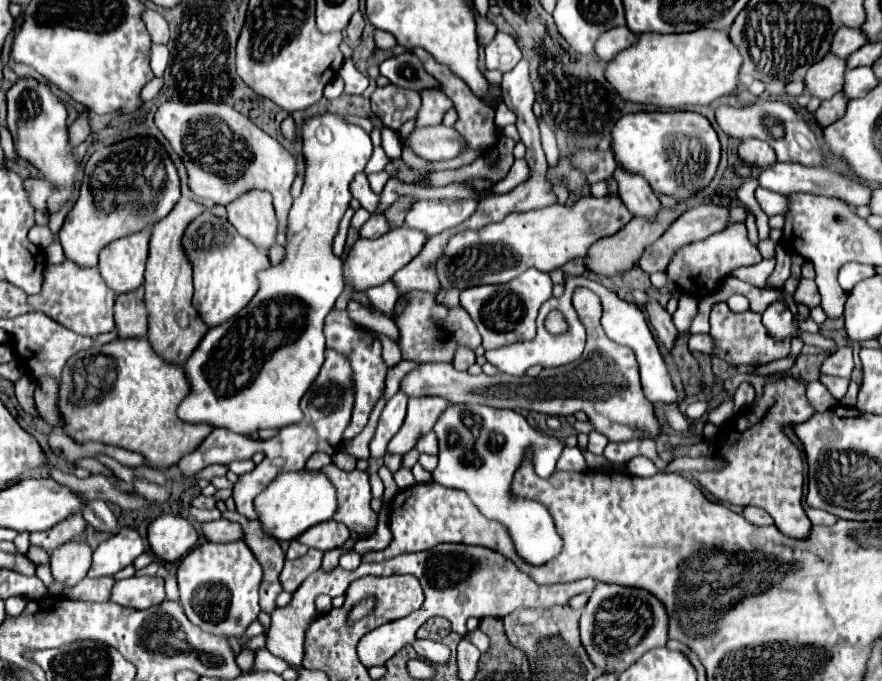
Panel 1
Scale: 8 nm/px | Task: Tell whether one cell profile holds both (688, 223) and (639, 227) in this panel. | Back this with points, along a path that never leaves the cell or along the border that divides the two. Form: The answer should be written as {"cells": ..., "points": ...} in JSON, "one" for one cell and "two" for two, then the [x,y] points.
{"cells":"two","points":[[638,263],[643,250],[653,244],[653,242],[656,242],[667,231],[667,228],[692,205]]}

